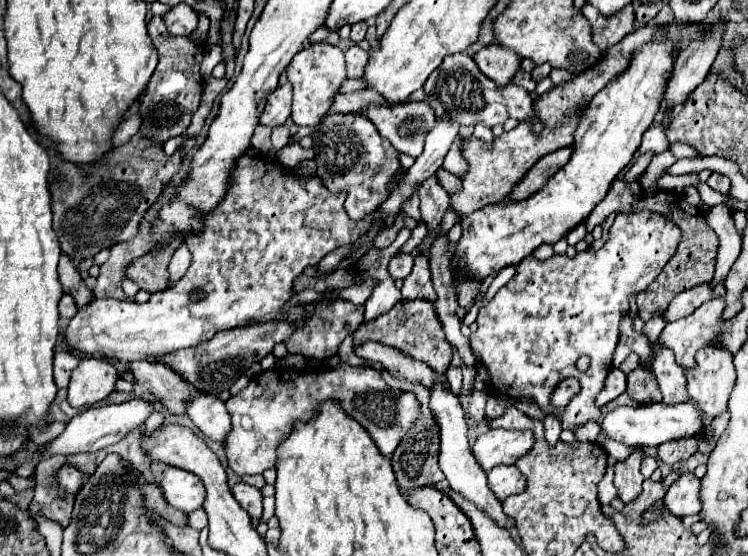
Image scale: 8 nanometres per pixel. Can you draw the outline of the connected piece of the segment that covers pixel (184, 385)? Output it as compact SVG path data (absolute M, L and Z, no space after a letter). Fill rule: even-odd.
M148 360L130 362L134 382L146 386L158 402L162 402L172 414L184 414L184 404L192 398L192 386L168 368L168 366L146 366Z

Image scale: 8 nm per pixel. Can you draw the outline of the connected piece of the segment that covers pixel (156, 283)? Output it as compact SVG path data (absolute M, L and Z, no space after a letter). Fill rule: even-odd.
M176 236L172 238L166 248L154 248L152 252L146 252L144 256L132 260L126 268L124 268L124 274L136 282L142 290L148 290L148 292L158 292L158 290L164 290L170 280L168 280L168 260L172 256L172 252L182 244L182 236Z

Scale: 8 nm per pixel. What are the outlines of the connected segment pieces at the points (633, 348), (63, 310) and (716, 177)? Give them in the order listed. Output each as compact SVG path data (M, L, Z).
M626 316L622 326L620 326L620 342L618 342L618 348L614 352L612 366L617 368L620 366L620 362L630 354L630 352L636 352L642 360L650 362L650 346L648 346L648 338L644 334L638 334L634 328L632 328L632 320Z
M68 294L62 296L62 300L60 300L60 314L62 314L62 316L60 316L60 318L62 318L64 322L68 322L68 320L76 314L76 310L78 310L78 308L76 308L76 302L74 302Z
M712 172L712 176L708 178L706 184L708 184L712 190L716 190L716 192L722 192L722 194L728 194L728 192L730 192L730 180L728 180L728 176L724 176L724 174Z

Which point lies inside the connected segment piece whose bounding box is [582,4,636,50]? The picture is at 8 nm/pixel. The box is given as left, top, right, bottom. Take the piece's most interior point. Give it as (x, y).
(606, 32)

